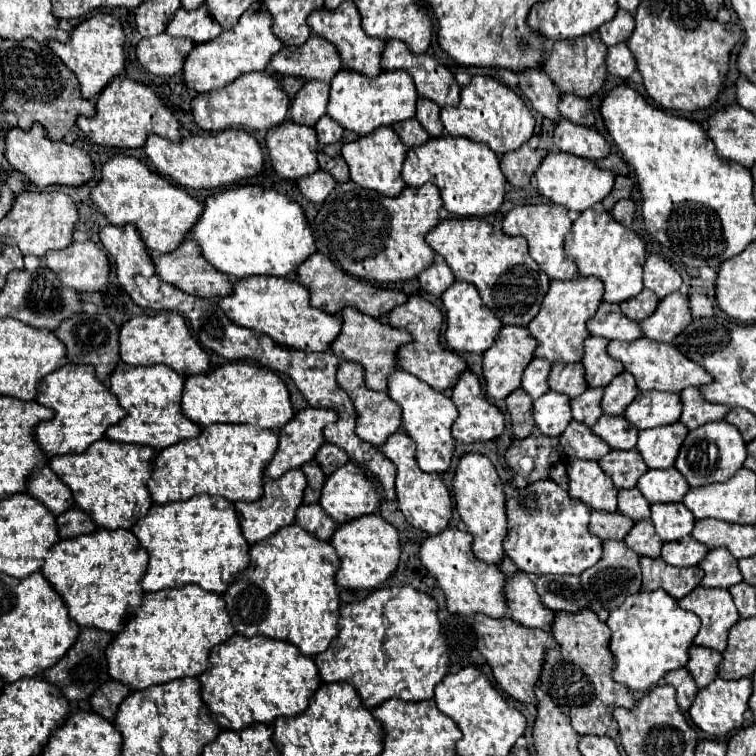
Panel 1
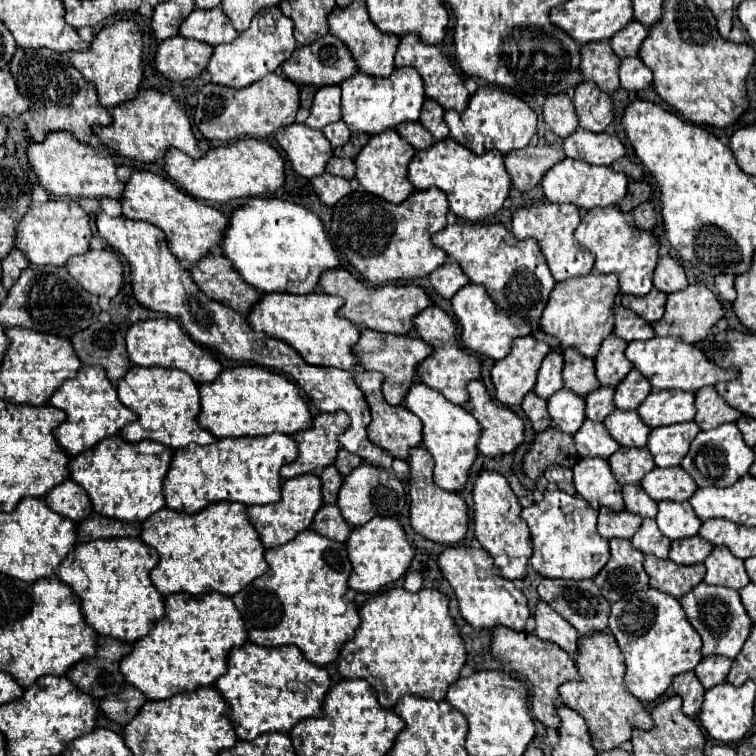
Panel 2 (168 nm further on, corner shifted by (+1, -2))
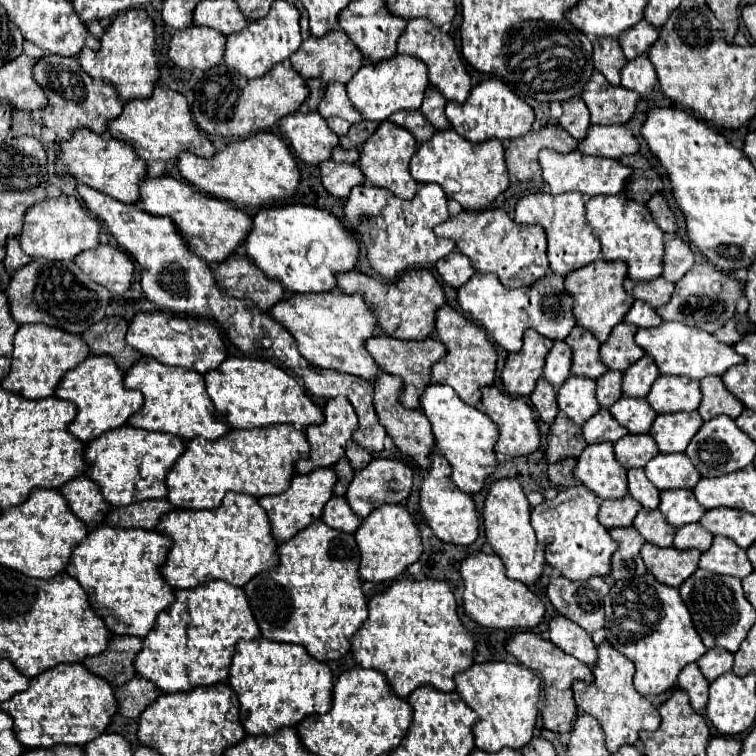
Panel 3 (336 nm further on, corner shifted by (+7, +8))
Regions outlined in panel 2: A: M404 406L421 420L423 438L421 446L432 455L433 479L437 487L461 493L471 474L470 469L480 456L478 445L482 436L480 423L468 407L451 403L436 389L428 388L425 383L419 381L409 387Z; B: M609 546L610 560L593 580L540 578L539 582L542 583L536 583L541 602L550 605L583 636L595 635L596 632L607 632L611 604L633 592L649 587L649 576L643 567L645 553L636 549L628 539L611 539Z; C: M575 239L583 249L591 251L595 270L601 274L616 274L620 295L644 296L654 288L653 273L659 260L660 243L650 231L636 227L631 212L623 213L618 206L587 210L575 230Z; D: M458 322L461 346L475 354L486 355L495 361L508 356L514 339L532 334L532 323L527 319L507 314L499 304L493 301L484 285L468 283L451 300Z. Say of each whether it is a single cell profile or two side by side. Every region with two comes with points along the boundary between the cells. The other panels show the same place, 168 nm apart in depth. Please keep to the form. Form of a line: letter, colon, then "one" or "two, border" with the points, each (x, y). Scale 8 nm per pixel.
A: one
B: two, border (593, 580), (599, 592), (610, 604)
C: one
D: one

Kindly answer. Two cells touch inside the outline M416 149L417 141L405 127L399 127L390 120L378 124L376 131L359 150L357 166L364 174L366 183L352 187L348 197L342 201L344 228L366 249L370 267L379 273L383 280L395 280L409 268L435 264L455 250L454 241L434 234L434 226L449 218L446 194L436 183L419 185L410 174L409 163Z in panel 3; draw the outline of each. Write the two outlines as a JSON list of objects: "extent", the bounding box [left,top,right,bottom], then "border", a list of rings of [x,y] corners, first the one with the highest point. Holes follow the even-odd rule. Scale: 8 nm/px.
[{"extent":[357,120,420,199],"border":[[[387,120],[378,124],[376,131],[364,142],[359,150],[357,166],[364,174],[368,185],[389,189],[400,199],[411,199],[420,186],[409,171],[409,163],[416,149],[417,141],[412,133],[405,127],[399,127]]]},{"extent":[342,183,455,280],"border":[[[363,183],[342,201],[344,228],[366,249],[368,263],[383,280],[395,280],[409,268],[437,263],[455,250],[454,241],[434,234],[434,226],[449,218],[447,197],[436,183],[423,183],[414,198],[400,199],[389,189]]]}]

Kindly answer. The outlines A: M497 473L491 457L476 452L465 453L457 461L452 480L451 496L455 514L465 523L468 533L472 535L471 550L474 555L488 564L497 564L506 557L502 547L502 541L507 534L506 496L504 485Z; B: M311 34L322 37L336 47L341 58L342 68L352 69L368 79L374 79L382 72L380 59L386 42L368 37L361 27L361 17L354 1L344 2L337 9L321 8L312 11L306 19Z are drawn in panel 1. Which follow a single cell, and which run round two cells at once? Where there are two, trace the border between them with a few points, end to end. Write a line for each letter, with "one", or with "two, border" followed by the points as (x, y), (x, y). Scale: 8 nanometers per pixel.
A: one
B: one

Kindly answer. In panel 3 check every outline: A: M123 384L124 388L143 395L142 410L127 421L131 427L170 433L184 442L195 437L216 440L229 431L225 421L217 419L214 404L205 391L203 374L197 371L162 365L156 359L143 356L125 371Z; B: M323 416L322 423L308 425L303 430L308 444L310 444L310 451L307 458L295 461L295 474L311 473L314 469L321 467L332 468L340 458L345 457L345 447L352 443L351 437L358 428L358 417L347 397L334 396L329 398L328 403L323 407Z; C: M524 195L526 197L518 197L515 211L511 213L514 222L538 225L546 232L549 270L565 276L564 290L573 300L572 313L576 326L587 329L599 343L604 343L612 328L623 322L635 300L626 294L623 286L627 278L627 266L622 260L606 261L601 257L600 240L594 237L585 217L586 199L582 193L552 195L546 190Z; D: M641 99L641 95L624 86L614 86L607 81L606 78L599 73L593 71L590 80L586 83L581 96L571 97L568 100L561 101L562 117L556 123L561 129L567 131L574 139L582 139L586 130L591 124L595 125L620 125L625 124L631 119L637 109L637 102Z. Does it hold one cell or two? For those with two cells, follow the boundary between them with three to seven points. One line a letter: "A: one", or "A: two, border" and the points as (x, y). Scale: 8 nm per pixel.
A: one
B: one
C: two, border (600, 257), (582, 266), (564, 275)
D: two, border (581, 96), (589, 112), (589, 121), (591, 123)

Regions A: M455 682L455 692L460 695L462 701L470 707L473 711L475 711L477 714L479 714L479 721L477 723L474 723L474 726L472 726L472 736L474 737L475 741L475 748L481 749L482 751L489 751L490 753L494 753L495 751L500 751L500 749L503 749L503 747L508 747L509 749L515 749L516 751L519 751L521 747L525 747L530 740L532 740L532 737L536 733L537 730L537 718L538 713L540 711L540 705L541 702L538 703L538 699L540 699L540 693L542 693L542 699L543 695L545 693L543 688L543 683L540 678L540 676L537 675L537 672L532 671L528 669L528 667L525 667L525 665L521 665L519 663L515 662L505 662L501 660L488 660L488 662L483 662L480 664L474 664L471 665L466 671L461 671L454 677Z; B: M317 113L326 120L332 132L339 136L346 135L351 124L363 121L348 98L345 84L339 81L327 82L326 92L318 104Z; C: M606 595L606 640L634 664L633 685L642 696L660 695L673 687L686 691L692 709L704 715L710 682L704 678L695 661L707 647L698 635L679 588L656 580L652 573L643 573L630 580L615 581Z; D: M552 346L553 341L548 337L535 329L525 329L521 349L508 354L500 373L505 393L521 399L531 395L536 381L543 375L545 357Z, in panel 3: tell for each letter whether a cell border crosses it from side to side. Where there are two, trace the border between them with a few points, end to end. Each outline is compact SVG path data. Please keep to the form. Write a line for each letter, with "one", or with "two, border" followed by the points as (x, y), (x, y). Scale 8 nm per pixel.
A: one
B: two, border (326, 120), (334, 116), (340, 116), (350, 124)
C: two, border (695, 662), (689, 662), (680, 671), (674, 681), (676, 686)
D: one

